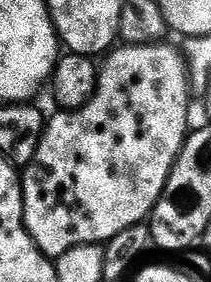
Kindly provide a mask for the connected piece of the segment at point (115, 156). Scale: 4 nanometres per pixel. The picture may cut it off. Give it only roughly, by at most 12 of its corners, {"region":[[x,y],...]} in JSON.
{"region":[[170,43],[104,58],[24,166],[46,257],[156,210],[189,138]]}

